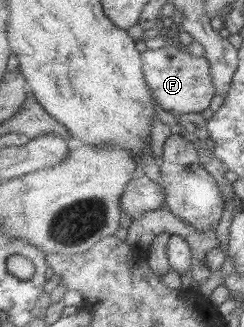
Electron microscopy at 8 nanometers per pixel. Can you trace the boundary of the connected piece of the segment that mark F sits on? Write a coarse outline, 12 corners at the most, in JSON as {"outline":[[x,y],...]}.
{"outline":[[174,41],[141,52],[155,103],[176,117],[215,96],[208,59]]}

